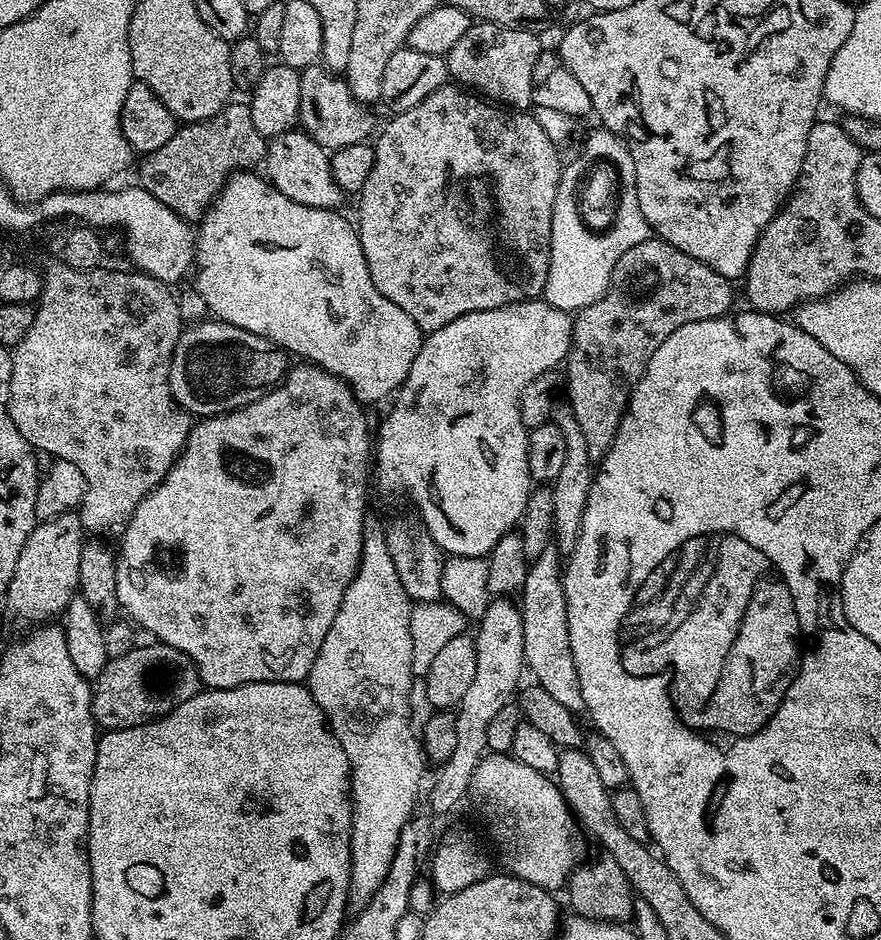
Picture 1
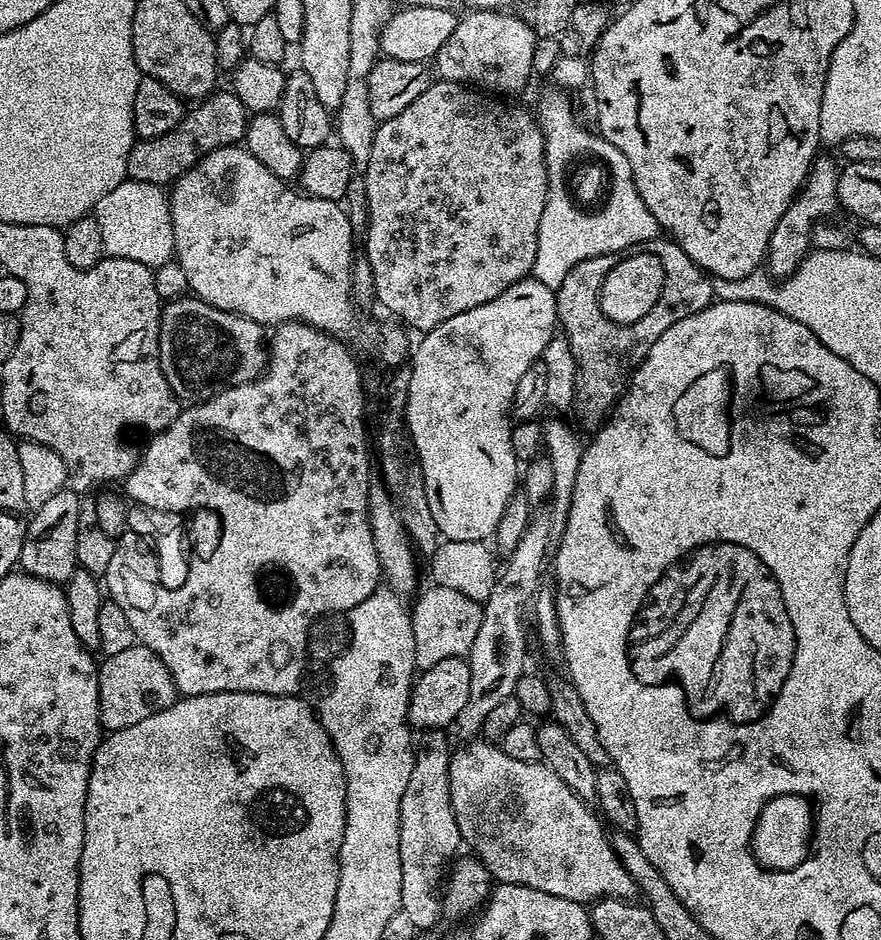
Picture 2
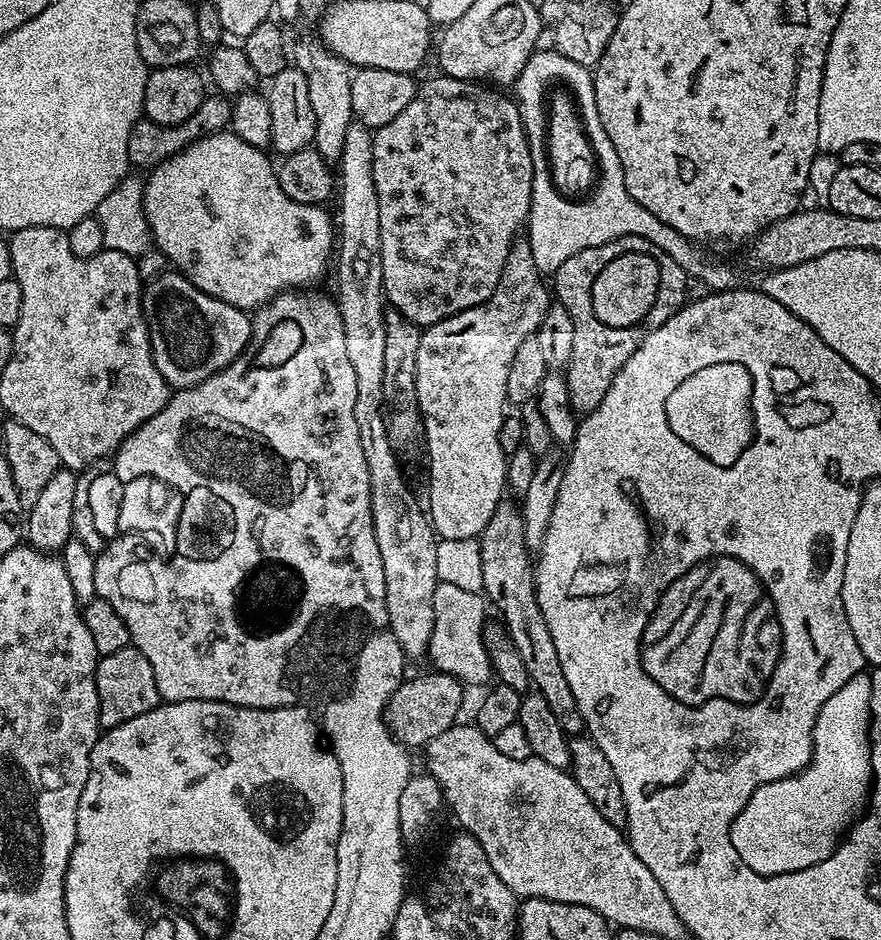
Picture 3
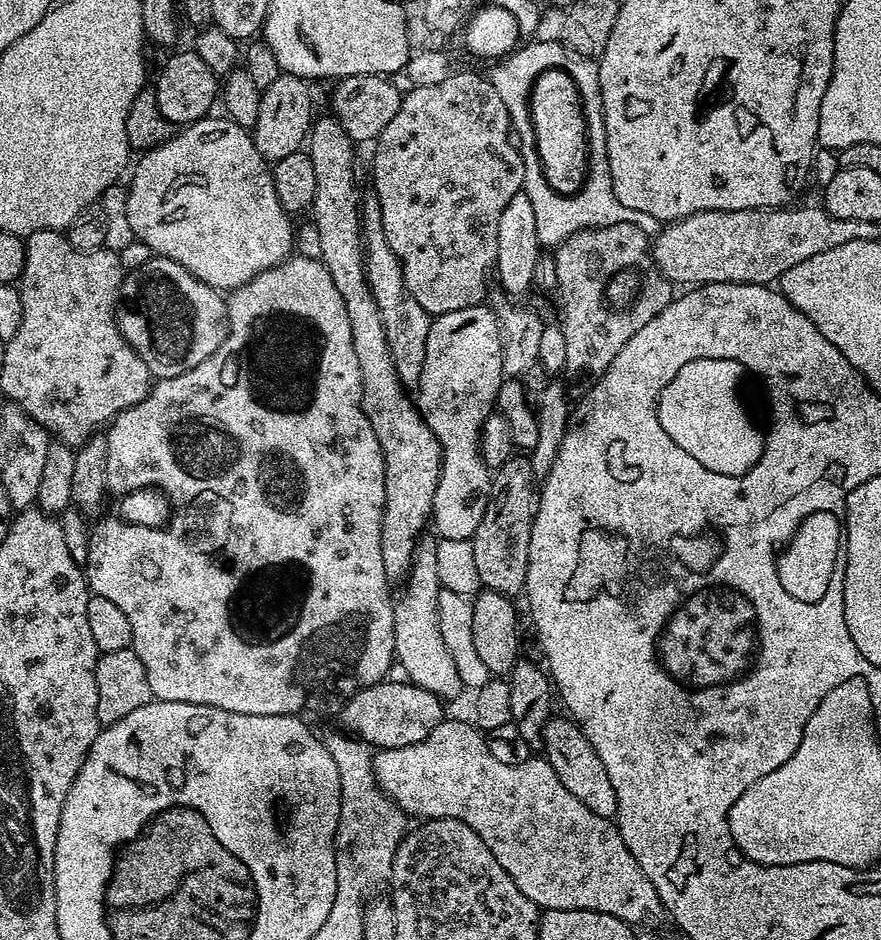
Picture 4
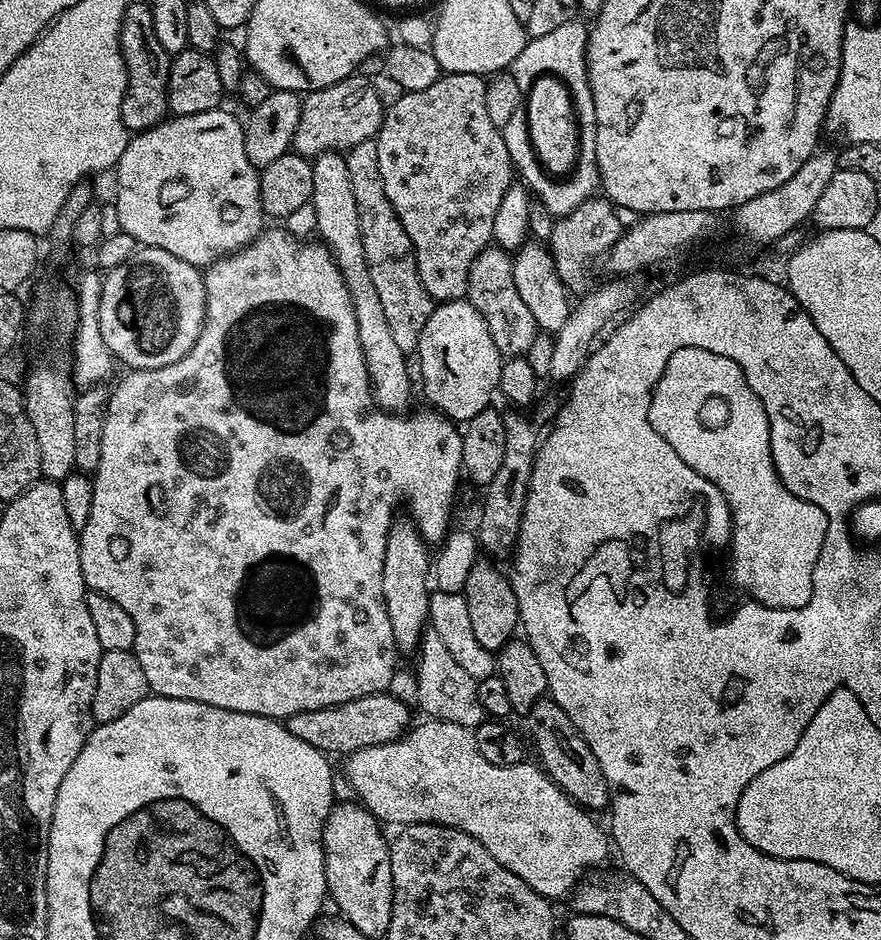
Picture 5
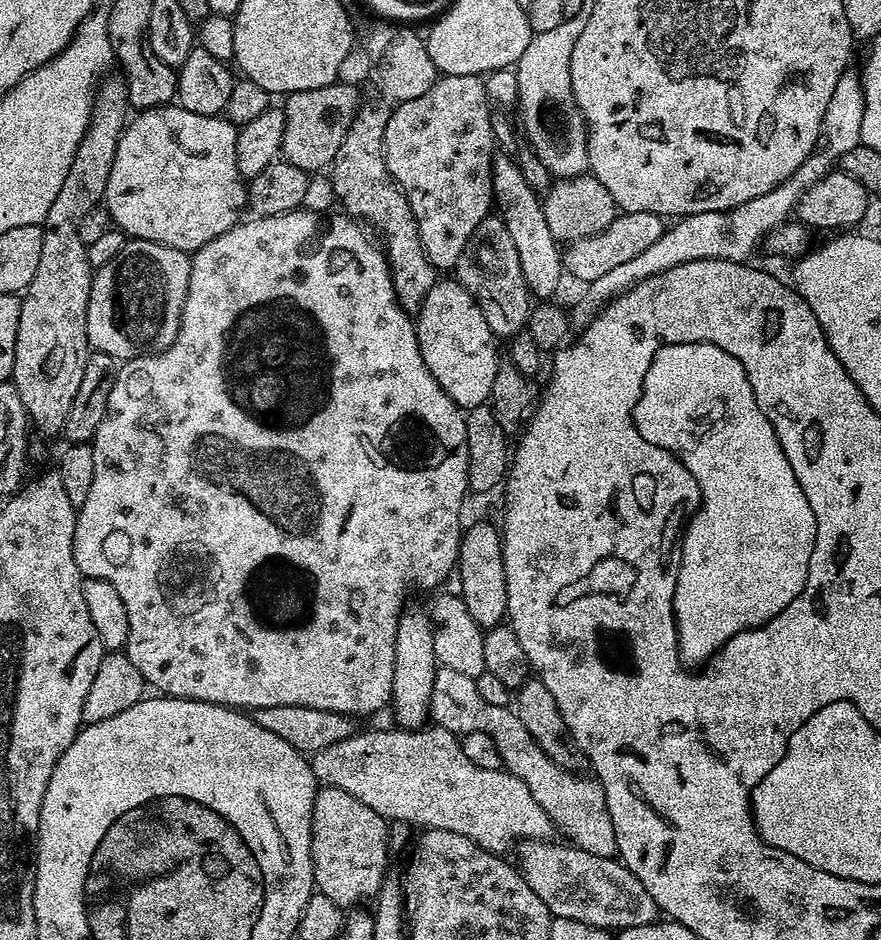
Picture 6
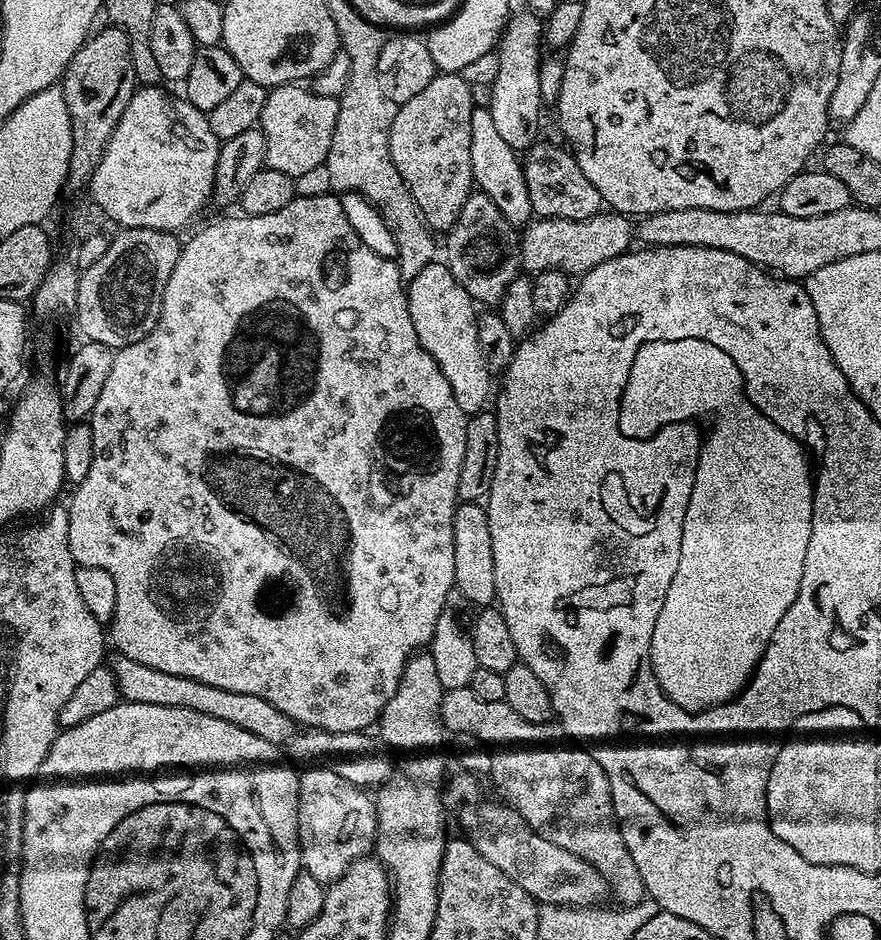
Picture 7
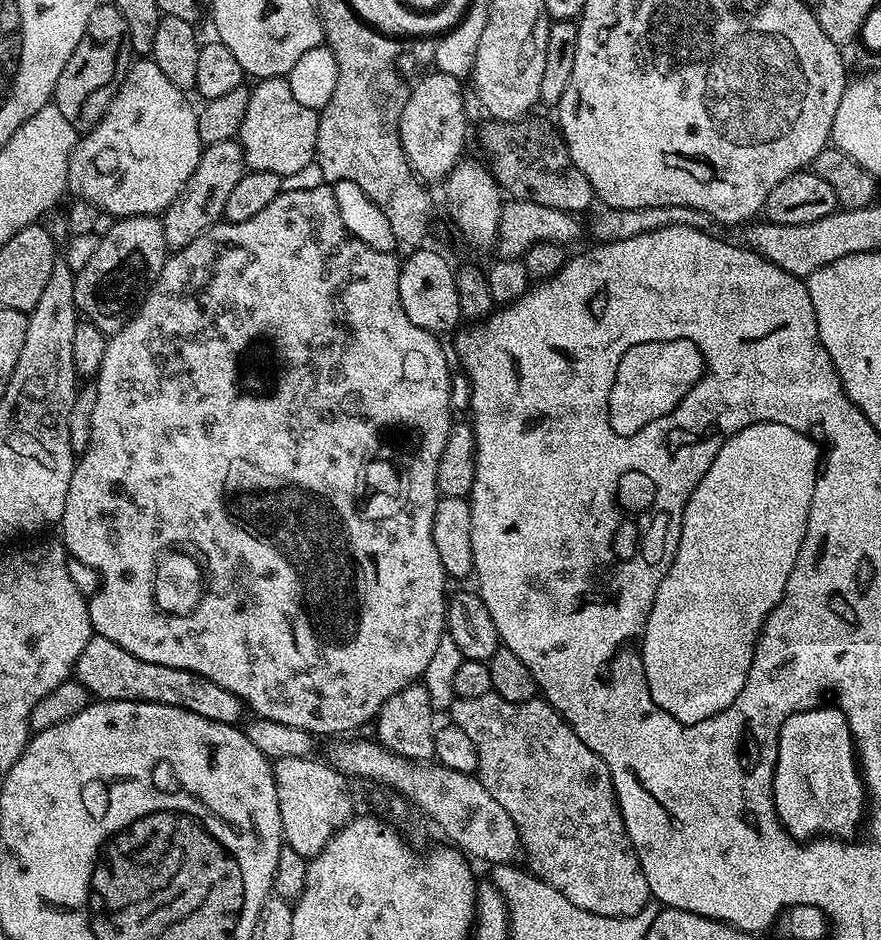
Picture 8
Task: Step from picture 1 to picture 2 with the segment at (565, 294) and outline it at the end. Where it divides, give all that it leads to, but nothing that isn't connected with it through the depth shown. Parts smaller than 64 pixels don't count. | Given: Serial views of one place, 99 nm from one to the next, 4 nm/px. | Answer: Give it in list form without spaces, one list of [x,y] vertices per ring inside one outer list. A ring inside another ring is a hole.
[[[592,138],[587,143],[614,177],[615,189],[610,190],[608,201],[597,212],[584,214],[569,207],[568,200],[562,194],[563,188],[551,188],[548,191],[546,210],[542,210],[542,222],[538,222],[538,254],[534,258],[531,275],[542,282],[542,286],[553,290],[562,286],[562,278],[566,278],[566,274],[578,266],[578,262],[611,252],[627,253],[657,239],[662,232],[658,218],[646,210],[642,194],[638,194],[638,186],[632,177],[630,162],[626,162],[626,154],[622,154],[618,146],[603,138]]]

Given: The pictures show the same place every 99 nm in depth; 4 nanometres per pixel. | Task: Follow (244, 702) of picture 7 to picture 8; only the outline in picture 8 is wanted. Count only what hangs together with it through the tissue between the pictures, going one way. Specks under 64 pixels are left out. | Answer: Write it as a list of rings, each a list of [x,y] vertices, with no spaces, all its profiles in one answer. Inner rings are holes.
[[[95,634],[90,642],[86,642],[86,650],[82,650],[76,659],[74,679],[86,686],[96,700],[141,700],[151,704],[178,706],[182,710],[202,714],[202,718],[210,718],[210,722],[223,724],[239,725],[245,719],[244,701],[238,694],[230,694],[226,686],[218,686],[218,682],[210,682],[210,678],[202,678],[202,674],[194,674],[190,670],[142,662],[142,658],[130,654],[130,650],[122,650],[118,642],[110,642],[110,638]]]

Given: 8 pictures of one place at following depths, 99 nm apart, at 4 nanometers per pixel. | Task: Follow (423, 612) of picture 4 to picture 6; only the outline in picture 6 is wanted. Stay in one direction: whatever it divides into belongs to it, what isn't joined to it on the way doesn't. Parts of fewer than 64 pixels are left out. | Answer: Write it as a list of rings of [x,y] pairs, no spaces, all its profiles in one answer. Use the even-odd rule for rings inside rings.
[[[437,667],[434,694],[430,694],[428,710],[431,723],[435,727],[457,734],[490,734],[490,738],[494,738],[494,746],[498,746],[498,754],[502,754],[506,771],[522,778],[522,782],[530,786],[534,802],[538,802],[538,806],[546,810],[553,825],[559,831],[561,828],[575,847],[599,856],[617,855],[614,822],[610,822],[610,810],[606,806],[606,794],[600,781],[591,775],[567,772],[562,766],[558,766],[558,762],[550,759],[542,746],[538,746],[538,742],[530,738],[530,730],[522,726],[511,707],[490,706],[481,698],[473,677],[458,674],[458,670]]]

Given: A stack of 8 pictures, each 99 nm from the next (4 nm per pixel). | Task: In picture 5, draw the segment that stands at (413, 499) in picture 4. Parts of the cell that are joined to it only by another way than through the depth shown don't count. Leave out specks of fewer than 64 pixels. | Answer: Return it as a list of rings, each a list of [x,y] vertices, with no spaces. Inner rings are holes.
[[[323,152],[321,156],[312,160],[314,174],[314,190],[310,201],[310,212],[316,215],[316,228],[320,231],[319,239],[325,248],[332,253],[332,259],[340,268],[348,293],[354,306],[354,318],[358,322],[358,338],[362,346],[364,361],[368,367],[368,381],[372,383],[372,397],[385,410],[404,410],[408,399],[412,396],[412,380],[408,377],[406,353],[398,350],[394,338],[390,334],[390,325],[386,322],[386,313],[382,310],[382,301],[378,298],[378,290],[374,290],[374,282],[370,282],[370,270],[366,266],[366,254],[362,250],[362,230],[360,229],[360,215],[358,202],[354,202],[354,190],[350,187],[350,170],[346,170],[344,156],[340,152]],[[393,519],[386,538],[386,558],[382,566],[382,594],[386,602],[386,615],[390,618],[390,630],[394,630],[397,653],[415,653],[420,647],[428,621],[428,597],[430,595],[429,547],[420,537],[411,519]]]

